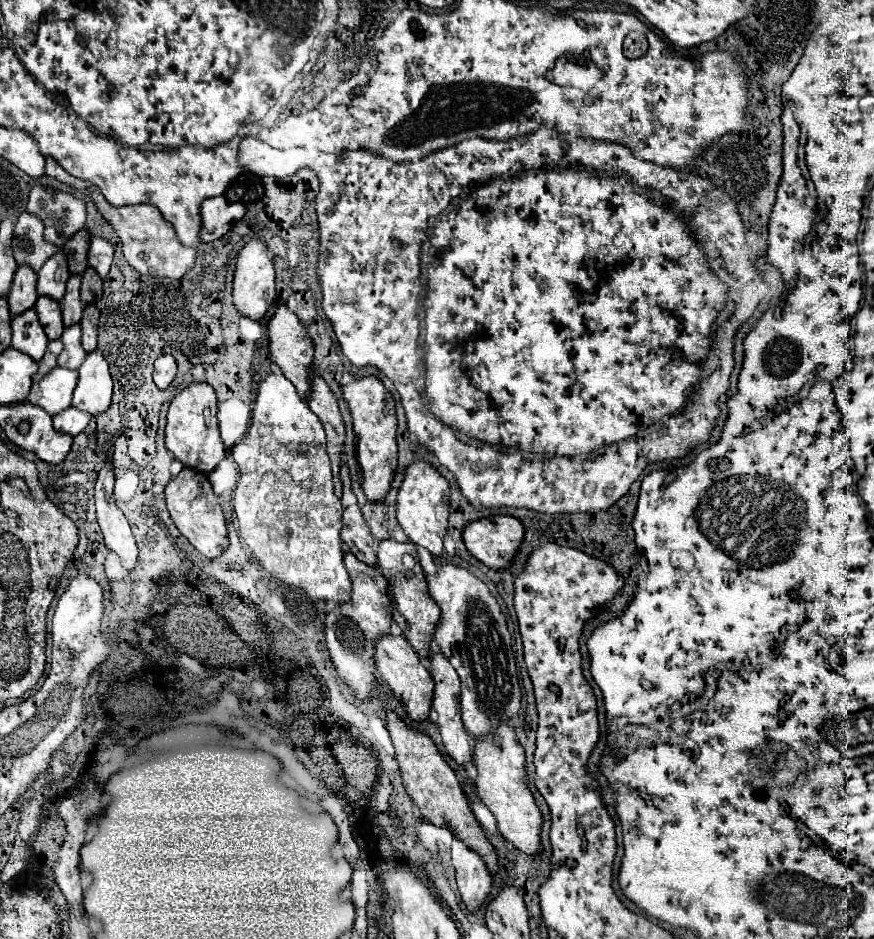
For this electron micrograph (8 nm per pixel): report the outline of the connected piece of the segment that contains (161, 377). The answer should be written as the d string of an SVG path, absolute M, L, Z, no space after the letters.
M170 354L160 356L154 362L154 382L160 390L166 390L176 376L176 360Z

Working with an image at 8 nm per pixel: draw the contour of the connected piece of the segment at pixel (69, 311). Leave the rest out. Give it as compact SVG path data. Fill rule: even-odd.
M70 276L68 284L66 284L66 294L60 302L62 306L62 318L64 318L64 326L72 326L78 324L82 318L82 310L84 304L80 300L80 276Z

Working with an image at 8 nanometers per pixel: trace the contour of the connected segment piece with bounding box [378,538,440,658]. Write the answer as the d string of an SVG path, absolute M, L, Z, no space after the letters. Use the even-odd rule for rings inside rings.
M382 540L378 546L378 564L382 570L382 576L388 580L390 596L394 602L394 622L402 628L402 636L410 642L410 646L416 650L420 658L430 656L430 644L434 640L434 628L440 622L440 608L428 594L428 582L422 572L422 566L418 562L416 546L412 542L396 542L396 540Z

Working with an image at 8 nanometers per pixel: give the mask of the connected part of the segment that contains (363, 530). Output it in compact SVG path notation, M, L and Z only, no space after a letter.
M342 462L342 484L344 484L344 496L342 496L344 526L340 532L342 540L358 560L366 562L368 566L376 566L374 540L372 540L370 528L366 526L366 520L362 518L362 512L356 504L356 496L350 488L350 476L348 476L348 468L344 462Z

